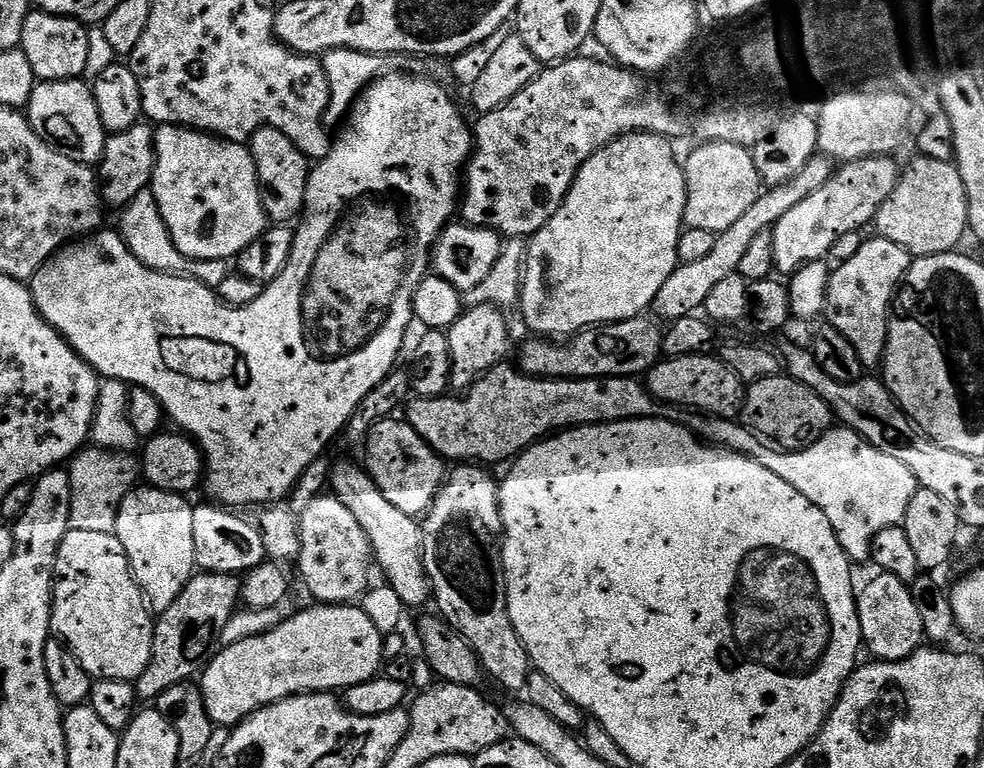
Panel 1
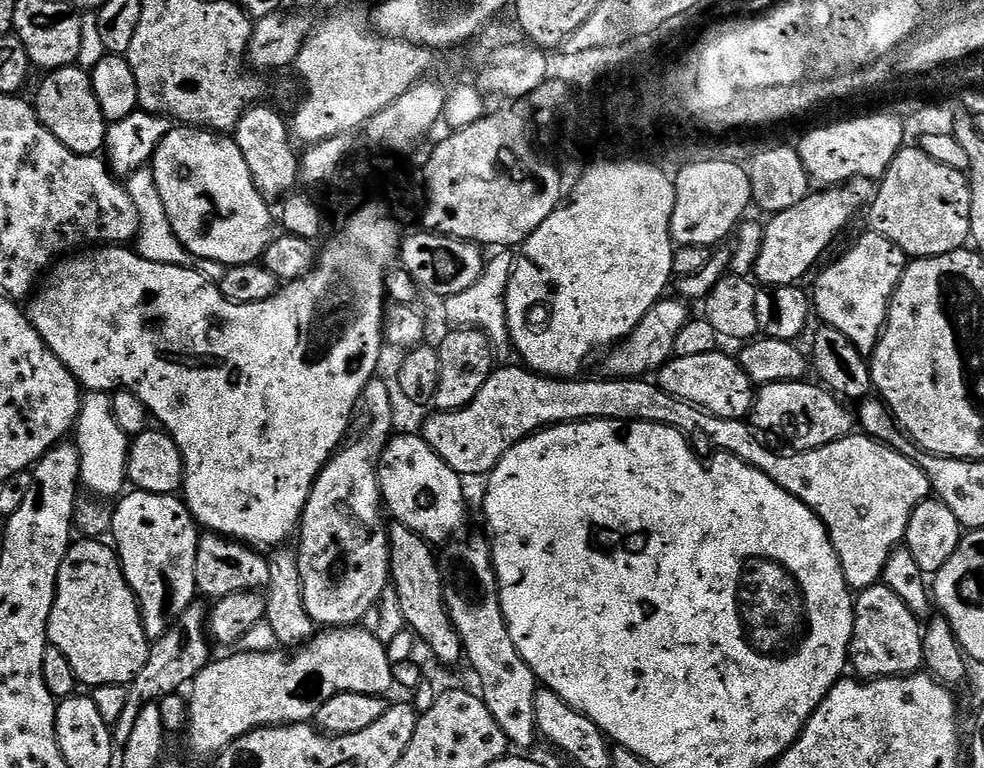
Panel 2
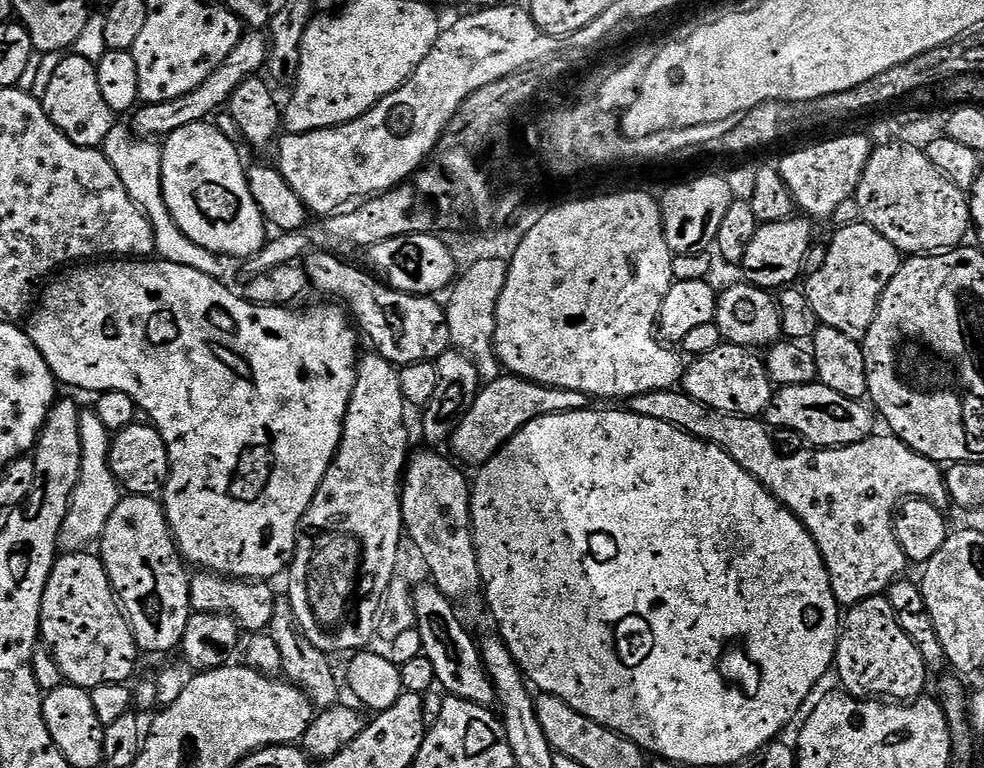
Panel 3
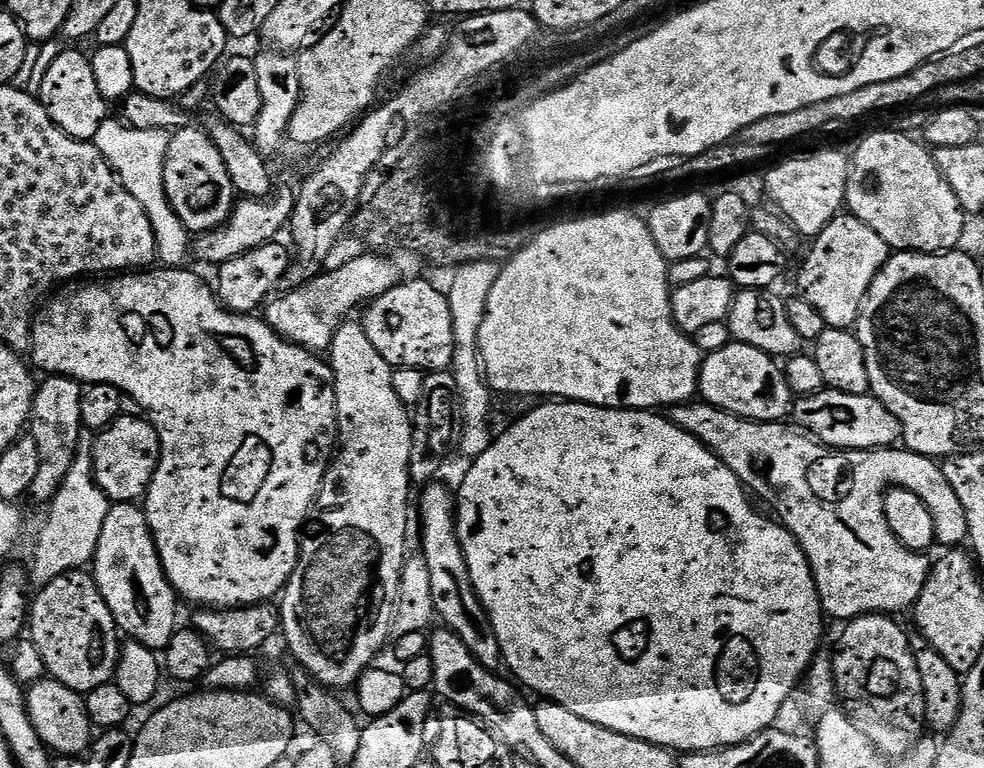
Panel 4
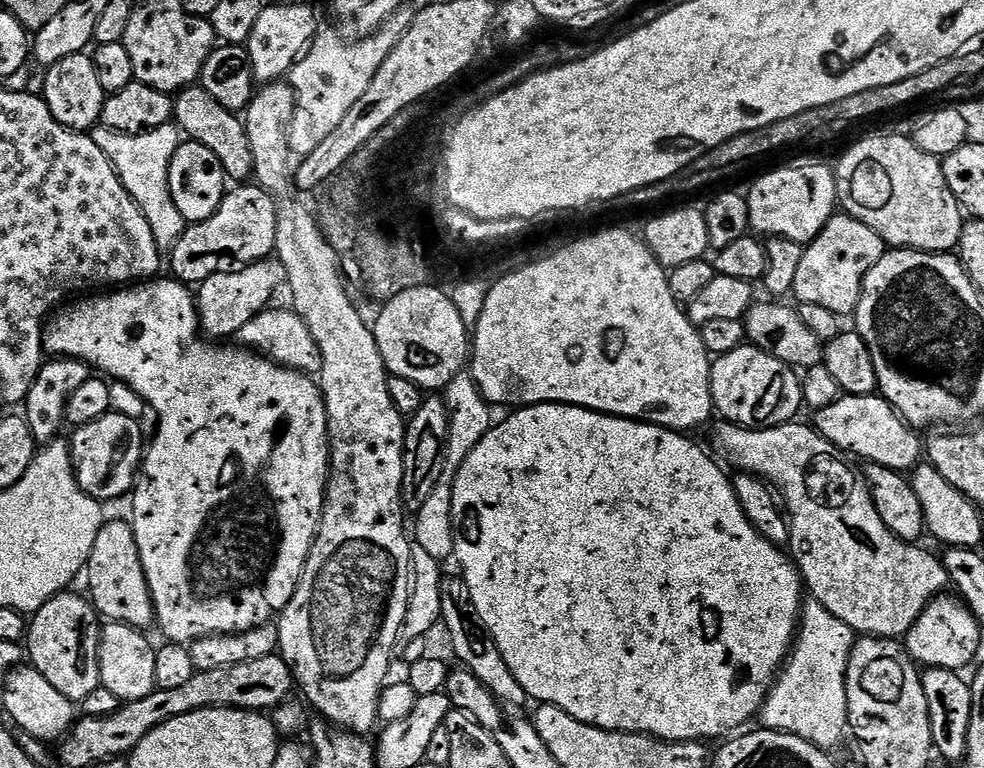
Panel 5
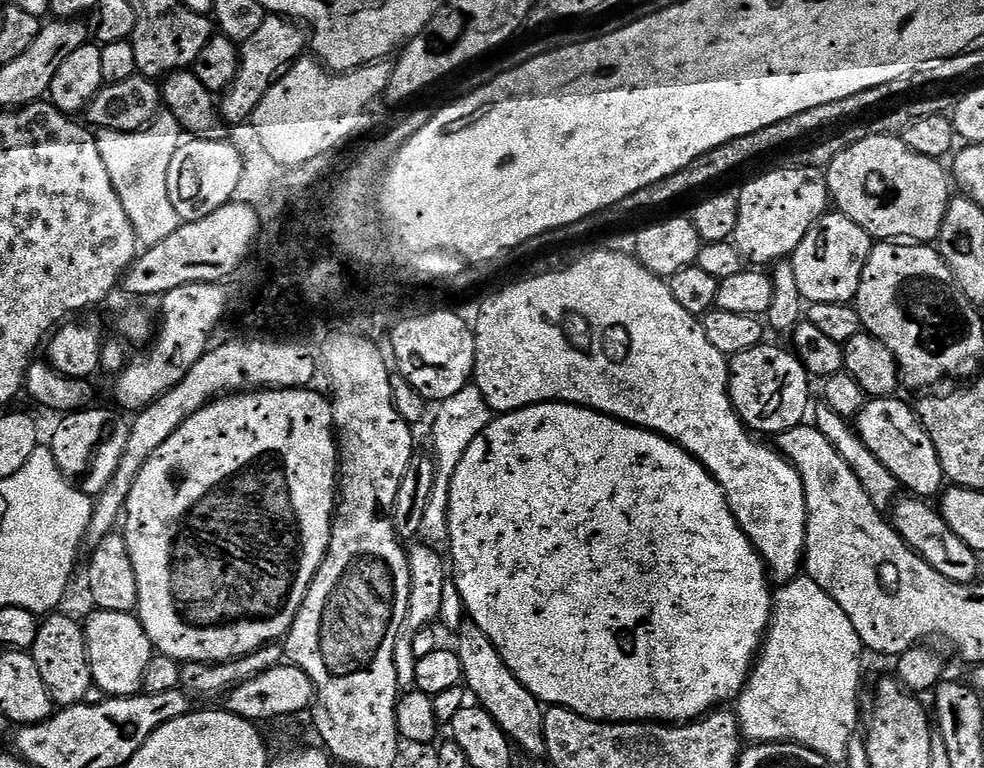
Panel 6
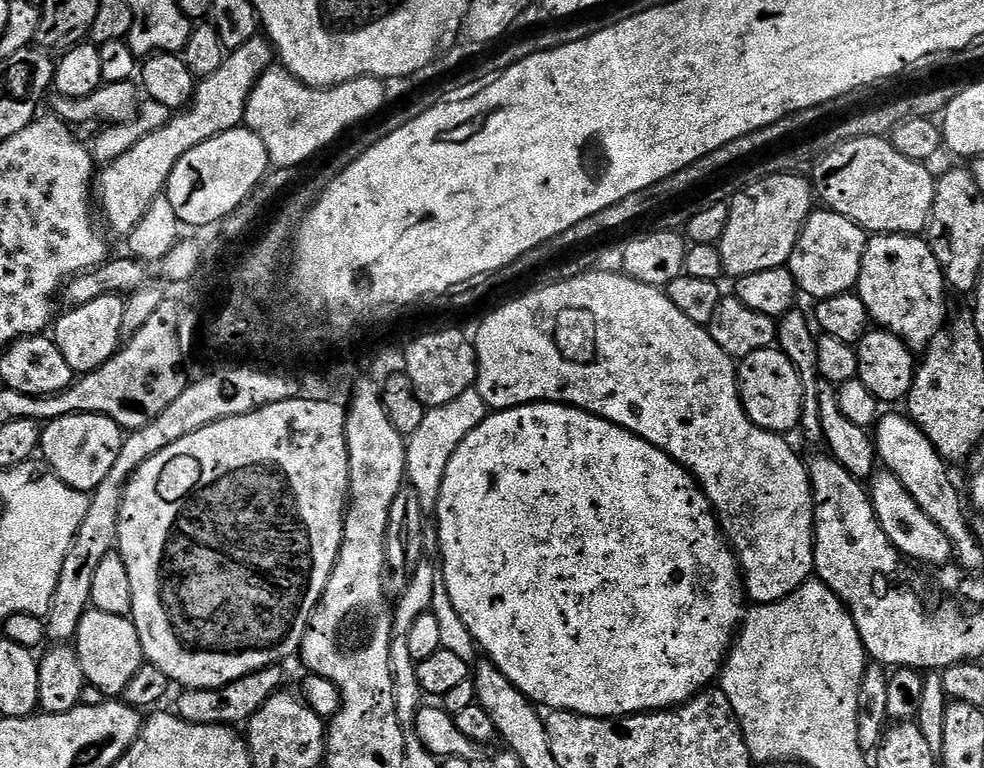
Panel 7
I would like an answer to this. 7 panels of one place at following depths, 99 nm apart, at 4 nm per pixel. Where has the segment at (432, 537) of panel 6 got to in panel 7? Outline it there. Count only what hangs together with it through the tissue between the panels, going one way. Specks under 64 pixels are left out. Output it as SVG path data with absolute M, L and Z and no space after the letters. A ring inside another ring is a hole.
M473 387L466 390L466 394L458 394L454 402L446 402L446 406L427 409L418 430L407 437L406 480L418 494L418 502L422 502L422 510L426 514L435 513L442 490L442 478L446 474L446 466L450 466L450 458L454 458L454 450L462 446L466 434L477 428L489 414L487 402Z

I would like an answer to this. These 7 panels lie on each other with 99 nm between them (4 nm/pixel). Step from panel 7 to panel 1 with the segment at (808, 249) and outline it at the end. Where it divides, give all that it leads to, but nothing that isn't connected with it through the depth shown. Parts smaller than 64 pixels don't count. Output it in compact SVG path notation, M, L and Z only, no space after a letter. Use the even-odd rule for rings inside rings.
M881 236L865 241L845 264L831 269L823 311L828 316L827 327L842 333L846 342L854 346L865 369L872 370L879 369L884 359L890 309L914 257L898 246L898 242L890 242Z

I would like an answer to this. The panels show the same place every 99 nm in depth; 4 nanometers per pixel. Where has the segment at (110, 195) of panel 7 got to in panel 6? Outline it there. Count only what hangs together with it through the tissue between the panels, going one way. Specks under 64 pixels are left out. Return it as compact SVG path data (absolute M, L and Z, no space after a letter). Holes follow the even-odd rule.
M275 14L265 15L262 26L255 32L254 38L250 38L239 49L240 69L218 104L219 115L225 125L249 123L258 102L262 102L262 98L267 94L268 87L289 65L301 59L303 52L300 51L306 48L306 36L296 28L299 27L285 17Z

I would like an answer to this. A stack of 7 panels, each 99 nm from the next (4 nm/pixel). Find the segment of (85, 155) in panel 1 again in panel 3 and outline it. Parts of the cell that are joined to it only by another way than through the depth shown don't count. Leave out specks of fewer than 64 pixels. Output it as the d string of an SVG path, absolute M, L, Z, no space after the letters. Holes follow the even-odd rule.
M68 54L52 72L48 85L44 88L42 103L46 114L74 142L83 148L100 148L106 134L114 127L114 114L110 106L102 98L102 90L98 90L98 74L96 65L91 60L75 54Z

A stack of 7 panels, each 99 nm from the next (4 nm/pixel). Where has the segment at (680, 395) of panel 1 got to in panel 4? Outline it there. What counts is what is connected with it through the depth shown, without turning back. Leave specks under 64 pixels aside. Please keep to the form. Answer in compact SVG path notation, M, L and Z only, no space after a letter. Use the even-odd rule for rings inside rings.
M727 344L722 350L714 350L703 357L700 365L699 395L703 403L713 404L723 412L732 416L740 416L743 420L757 420L760 424L774 424L785 419L784 415L791 413L794 408L794 393L788 384L788 378L783 367L780 368L775 359L768 353L758 350L754 346L745 344Z

